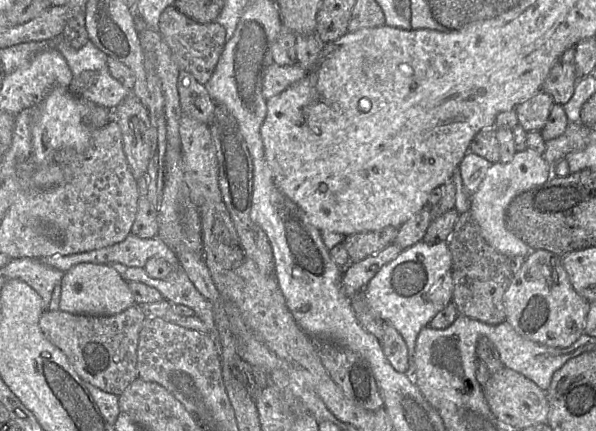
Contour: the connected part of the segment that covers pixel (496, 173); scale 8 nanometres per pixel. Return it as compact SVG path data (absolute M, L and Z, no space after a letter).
M527 148L524 151L516 151L508 163L500 161L492 163L480 186L472 195L469 209L480 227L482 236L491 247L507 257L517 255L526 257L531 252L526 243L507 229L506 209L515 196L545 183L551 176L552 168L543 155Z

